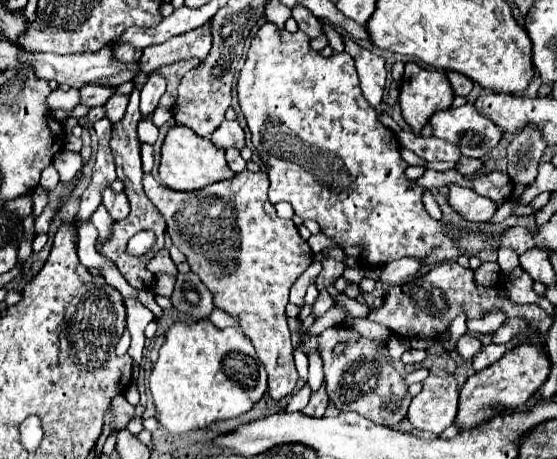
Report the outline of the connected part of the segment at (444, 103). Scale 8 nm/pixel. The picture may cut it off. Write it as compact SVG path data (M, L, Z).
M412 61L406 63L398 101L402 115L414 133L420 133L432 113L448 109L452 99L454 91L450 89L450 83L446 83L444 71L424 69Z

